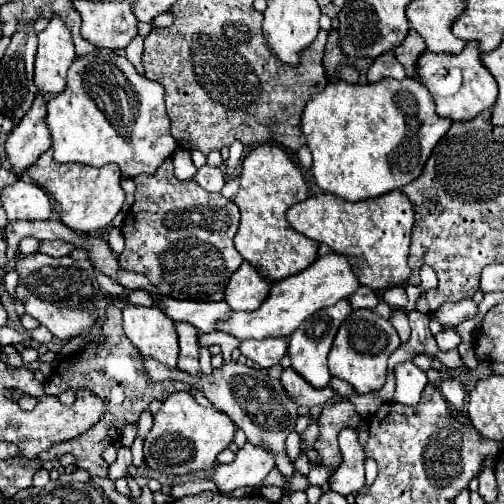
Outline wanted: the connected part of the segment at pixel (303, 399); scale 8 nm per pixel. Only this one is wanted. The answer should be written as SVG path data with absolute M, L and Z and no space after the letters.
M291 367L285 369L281 373L281 383L287 391L287 395L291 395L291 399L295 399L295 403L299 407L313 407L313 405L321 405L327 399L331 399L335 395L335 391L331 387L325 387L321 391L313 389L309 383L303 381L303 377L299 373L295 373Z

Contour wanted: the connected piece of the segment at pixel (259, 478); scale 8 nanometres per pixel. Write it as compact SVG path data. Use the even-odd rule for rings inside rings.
M247 441L239 449L239 453L237 453L237 457L235 457L233 463L217 465L211 481L217 485L217 489L223 495L229 495L237 487L245 487L245 485L261 489L263 479L267 477L267 473L273 467L275 467L273 455L267 449L251 445Z

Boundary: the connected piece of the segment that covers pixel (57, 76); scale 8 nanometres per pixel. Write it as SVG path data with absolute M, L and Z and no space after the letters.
M55 17L47 29L39 33L39 49L35 59L35 85L39 93L59 93L65 87L67 69L75 59L73 39L67 25Z

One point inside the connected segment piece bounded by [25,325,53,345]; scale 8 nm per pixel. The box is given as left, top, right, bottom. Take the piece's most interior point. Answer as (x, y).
(40, 335)

